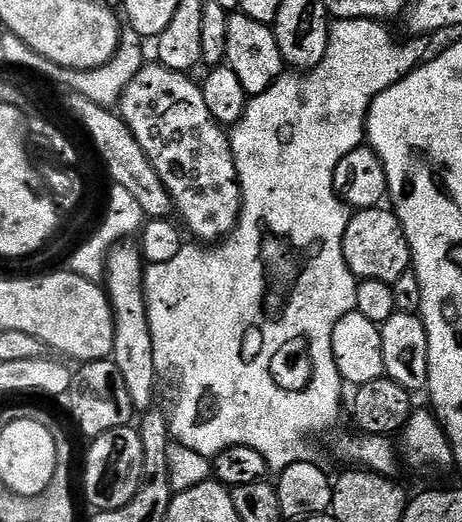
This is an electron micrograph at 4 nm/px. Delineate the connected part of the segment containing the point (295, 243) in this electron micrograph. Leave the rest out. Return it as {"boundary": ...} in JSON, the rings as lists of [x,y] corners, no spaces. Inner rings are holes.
{"boundary":[[[335,19],[330,24],[331,32],[325,49],[325,57],[316,67],[302,75],[299,73],[284,73],[278,81],[265,93],[254,96],[248,102],[247,111],[239,120],[237,126],[230,132],[231,152],[235,158],[235,168],[239,174],[239,192],[243,194],[243,206],[239,209],[239,222],[235,230],[218,245],[183,245],[177,257],[163,264],[153,263],[146,268],[143,277],[143,296],[147,302],[147,321],[153,341],[153,361],[156,372],[175,382],[175,404],[169,410],[169,430],[174,442],[187,446],[195,453],[214,457],[230,447],[248,447],[257,449],[261,457],[265,457],[268,468],[272,472],[282,473],[286,467],[301,463],[312,458],[311,443],[307,438],[318,431],[327,431],[339,419],[339,406],[344,406],[343,390],[345,384],[333,357],[333,329],[341,317],[356,310],[357,280],[349,269],[343,252],[343,234],[347,228],[349,208],[339,199],[335,191],[333,177],[341,157],[345,153],[353,153],[353,149],[364,146],[367,114],[371,103],[385,89],[400,83],[421,62],[421,56],[407,47],[391,40],[384,24],[379,21],[364,21],[361,19]],[[203,395],[211,399],[219,395],[219,401],[199,403]]]}

